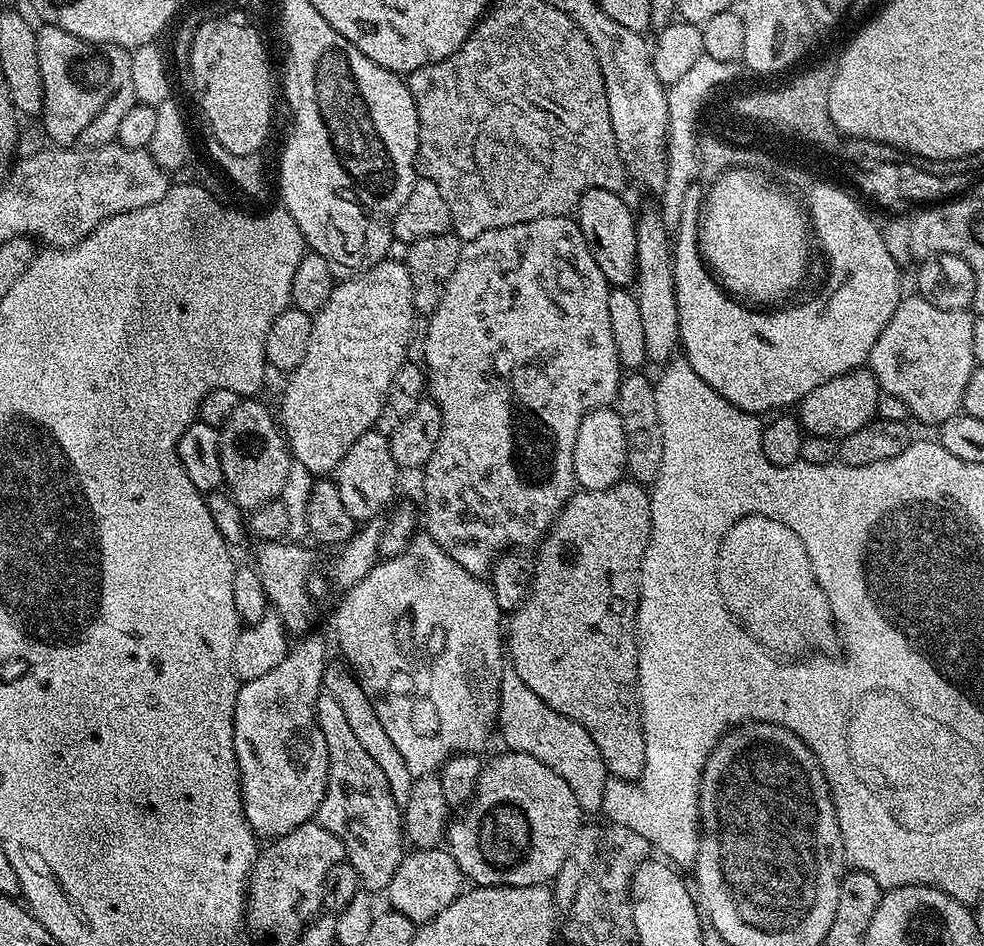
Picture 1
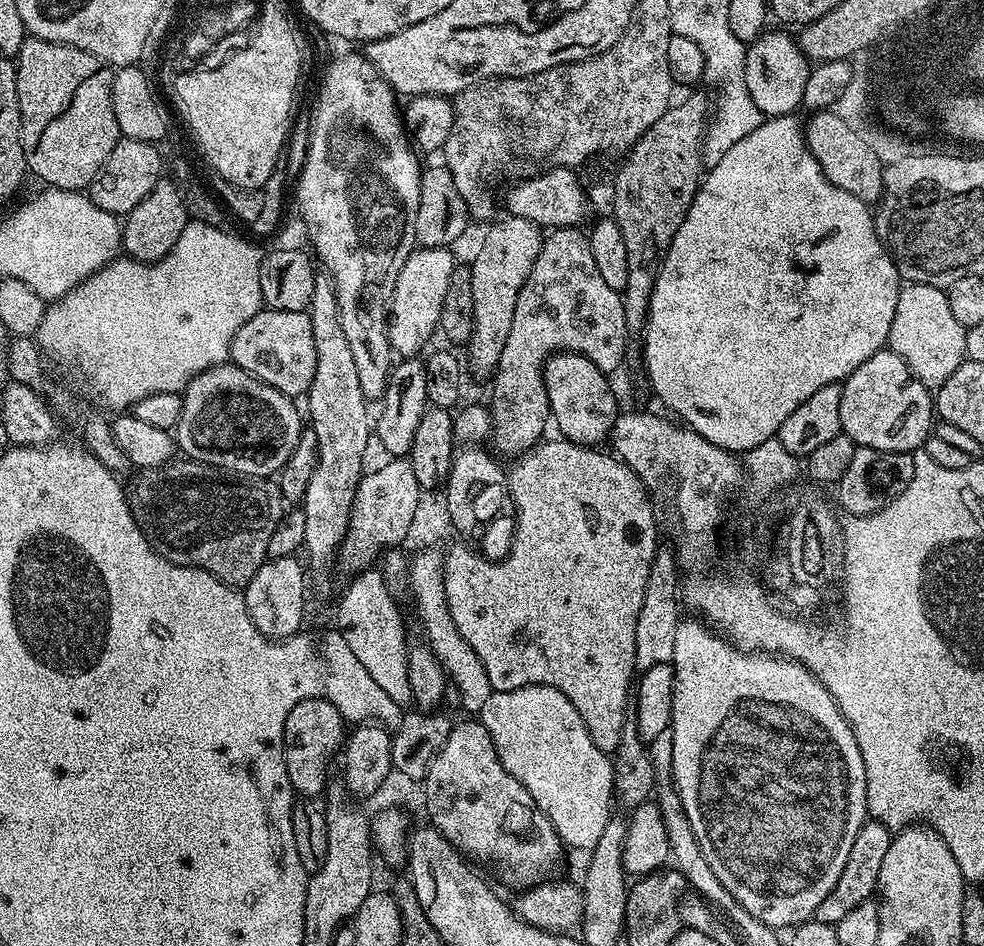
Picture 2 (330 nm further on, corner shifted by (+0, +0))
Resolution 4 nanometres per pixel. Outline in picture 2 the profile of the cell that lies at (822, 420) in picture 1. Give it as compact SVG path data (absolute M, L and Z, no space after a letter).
M890 350L875 352L842 382L840 430L861 448L887 452L923 449L934 432L934 396Z

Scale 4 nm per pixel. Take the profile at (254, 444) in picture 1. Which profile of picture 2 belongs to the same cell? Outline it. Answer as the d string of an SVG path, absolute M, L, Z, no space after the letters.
M216 364L183 390L184 405L174 429L179 451L189 460L211 464L229 474L272 478L290 458L302 421L289 397L262 383L236 364Z

